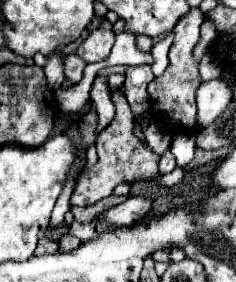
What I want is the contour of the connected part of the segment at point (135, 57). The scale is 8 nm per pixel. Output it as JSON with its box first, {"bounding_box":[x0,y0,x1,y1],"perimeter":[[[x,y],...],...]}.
{"bounding_box":[104,31,152,65],"perimeter":[[[126,31],[116,35],[116,43],[112,47],[110,57],[104,61],[104,65],[142,65],[142,63],[152,63],[150,53],[142,53],[136,47],[134,35],[128,35]]]}

